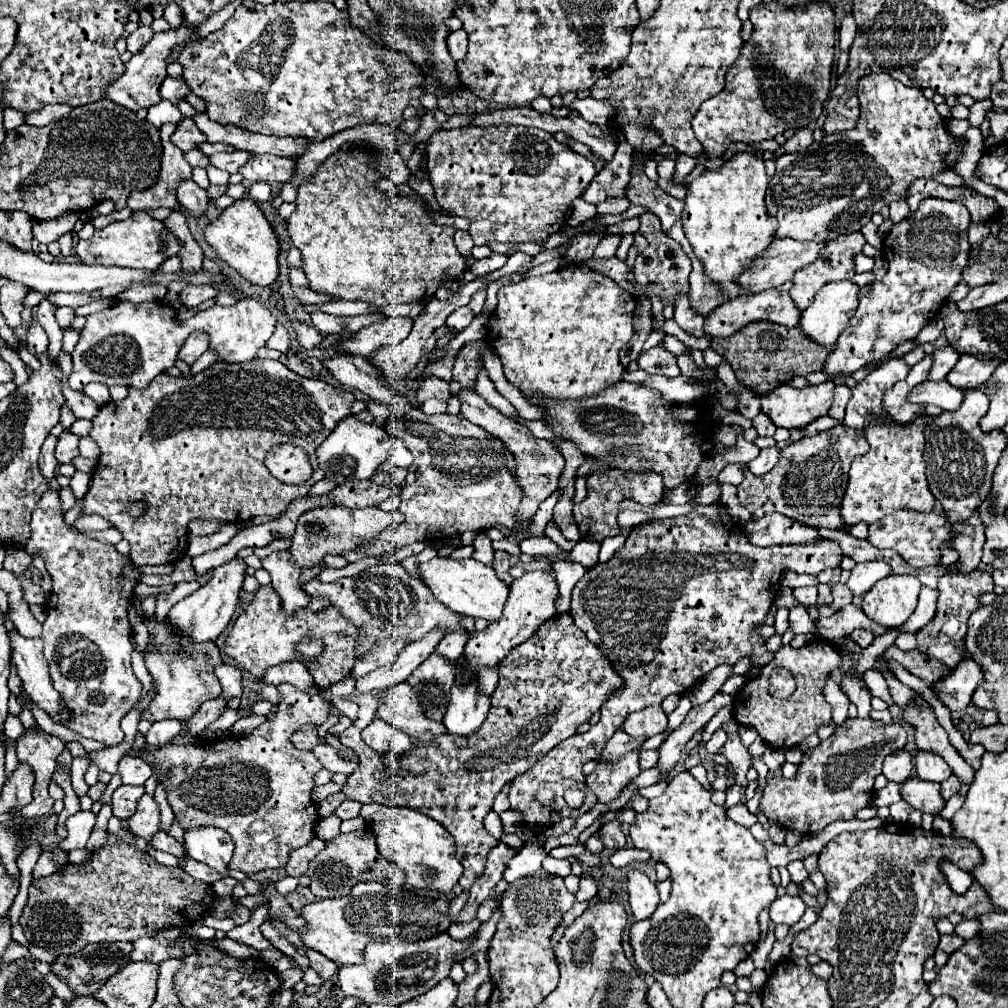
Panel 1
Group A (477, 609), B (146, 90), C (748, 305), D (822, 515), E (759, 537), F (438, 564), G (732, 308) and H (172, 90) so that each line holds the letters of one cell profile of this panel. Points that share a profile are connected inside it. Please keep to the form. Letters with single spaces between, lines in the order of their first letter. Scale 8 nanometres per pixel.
A F
B
C G
D
E
H

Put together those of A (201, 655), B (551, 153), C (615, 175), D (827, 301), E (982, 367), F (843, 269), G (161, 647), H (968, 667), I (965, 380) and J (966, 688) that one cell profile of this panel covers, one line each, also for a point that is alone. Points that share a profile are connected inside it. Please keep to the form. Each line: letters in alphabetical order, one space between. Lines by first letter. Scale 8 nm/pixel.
A G
B
C
D
E I
F
H J

